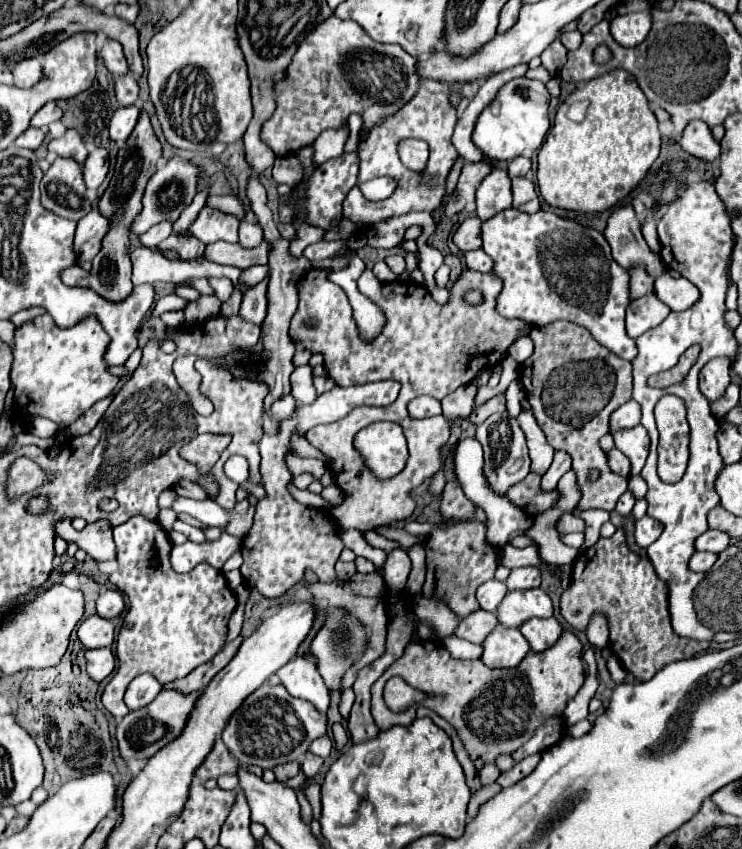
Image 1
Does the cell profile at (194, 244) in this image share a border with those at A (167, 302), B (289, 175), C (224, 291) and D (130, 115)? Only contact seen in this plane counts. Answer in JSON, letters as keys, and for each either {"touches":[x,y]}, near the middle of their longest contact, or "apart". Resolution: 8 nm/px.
{"A":"apart","B":"apart","C":"apart","D":"apart"}

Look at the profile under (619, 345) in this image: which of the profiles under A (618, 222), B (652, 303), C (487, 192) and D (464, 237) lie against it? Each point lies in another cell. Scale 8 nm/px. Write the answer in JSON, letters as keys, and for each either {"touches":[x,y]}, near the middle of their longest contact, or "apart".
{"A":{"touches":[611,253]},"B":{"touches":[625,322]},"C":{"touches":[496,214]},"D":{"touches":[481,235]}}

